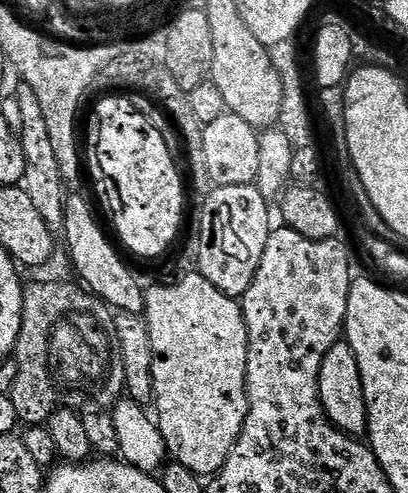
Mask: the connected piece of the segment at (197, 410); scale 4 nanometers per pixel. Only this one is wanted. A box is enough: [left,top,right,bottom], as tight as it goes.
[143,270,246,477]

